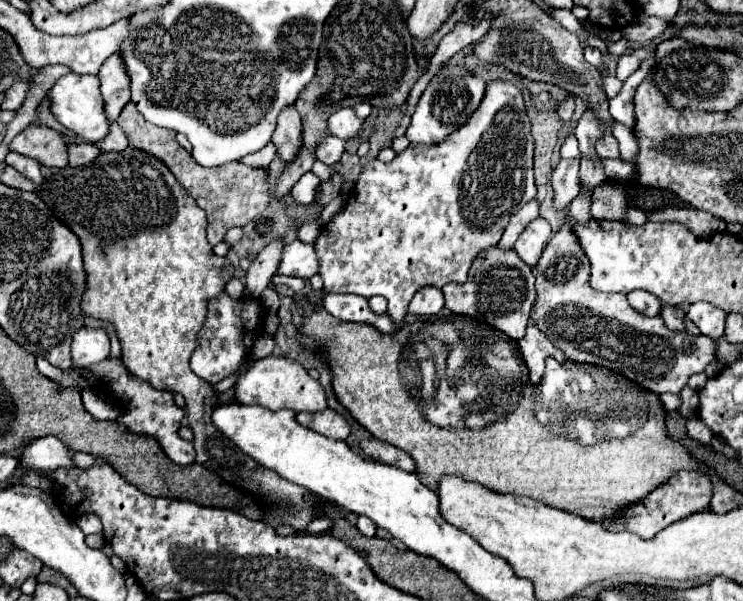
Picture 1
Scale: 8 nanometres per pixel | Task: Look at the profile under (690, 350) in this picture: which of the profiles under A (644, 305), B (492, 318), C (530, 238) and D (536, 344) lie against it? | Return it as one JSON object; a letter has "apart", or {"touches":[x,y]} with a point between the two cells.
{"A":{"touches":[639,311]},"B":{"touches":[535,294]},"C":{"touches":[542,252]},"D":{"touches":[550,339]}}

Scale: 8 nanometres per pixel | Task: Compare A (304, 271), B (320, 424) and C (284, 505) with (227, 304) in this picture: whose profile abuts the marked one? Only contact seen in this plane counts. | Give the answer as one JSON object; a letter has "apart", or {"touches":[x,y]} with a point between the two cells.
{"A":"apart","B":"apart","C":{"touches":[197,341]}}

